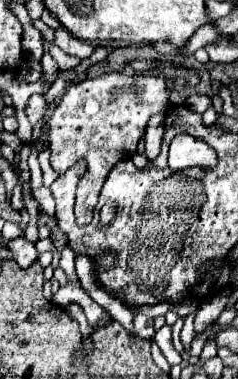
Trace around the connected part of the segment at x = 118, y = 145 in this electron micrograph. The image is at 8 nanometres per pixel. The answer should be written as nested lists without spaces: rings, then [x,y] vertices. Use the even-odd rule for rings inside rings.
[[[111,72],[97,78],[87,78],[67,88],[49,120],[49,150],[51,166],[57,174],[65,174],[81,160],[87,162],[87,172],[77,184],[75,218],[79,226],[91,222],[99,190],[109,170],[119,160],[133,158],[151,116],[165,112],[169,106],[169,90],[163,74]]]

